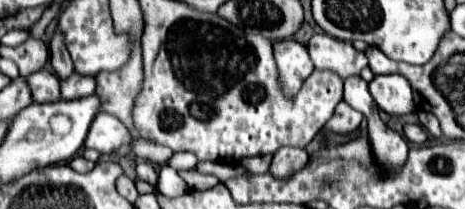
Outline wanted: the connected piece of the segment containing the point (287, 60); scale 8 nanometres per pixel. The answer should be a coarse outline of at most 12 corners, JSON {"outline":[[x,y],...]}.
{"outline":[[295,39],[273,45],[283,87],[295,93],[313,73],[307,47]]}

